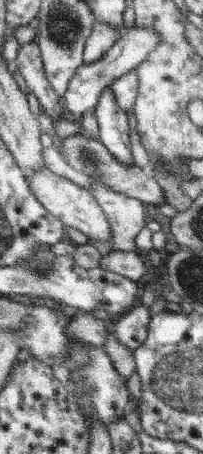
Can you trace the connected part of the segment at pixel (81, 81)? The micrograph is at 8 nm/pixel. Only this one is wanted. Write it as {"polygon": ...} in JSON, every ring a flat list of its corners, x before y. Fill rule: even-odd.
{"polygon":[[127,25,127,29,118,37,114,45,105,57,100,58,92,65,83,63,76,69,76,73,70,79,66,92,60,97,64,104,66,117,71,121,80,122,86,112,95,112,98,97,102,96,104,88,110,86,114,80,124,73,137,69,150,52,153,52,160,44,160,35,156,29,150,27,134,27]]}

